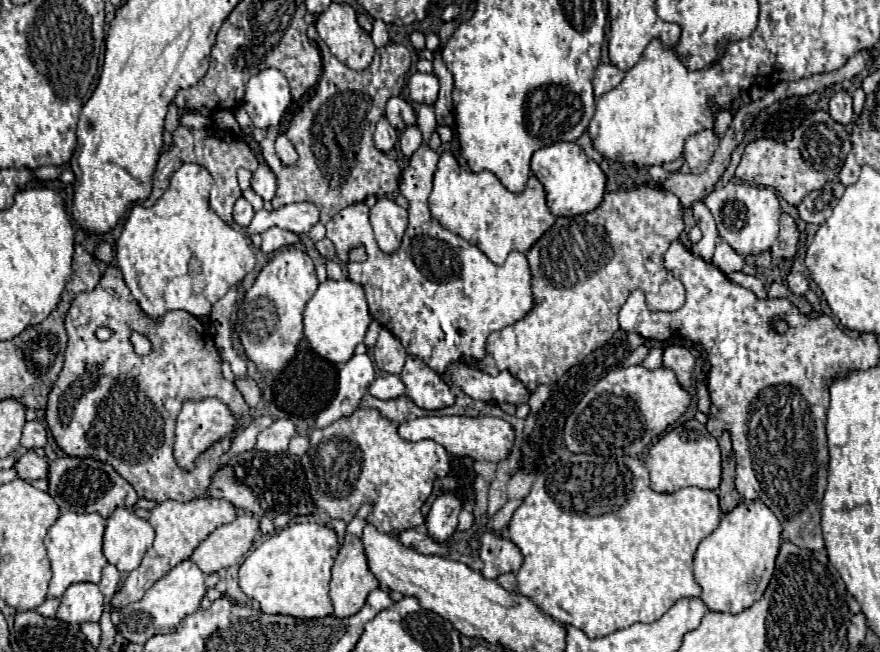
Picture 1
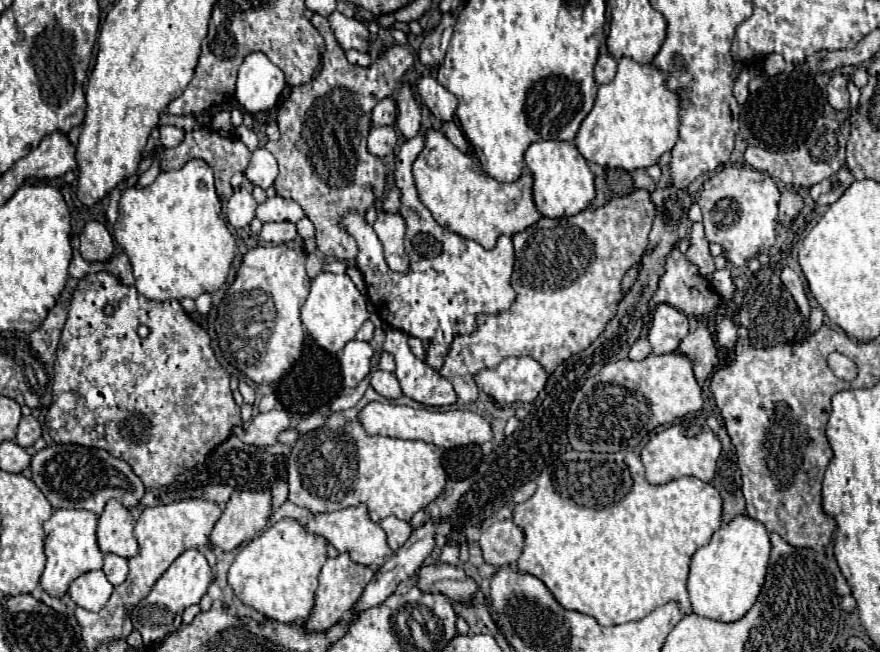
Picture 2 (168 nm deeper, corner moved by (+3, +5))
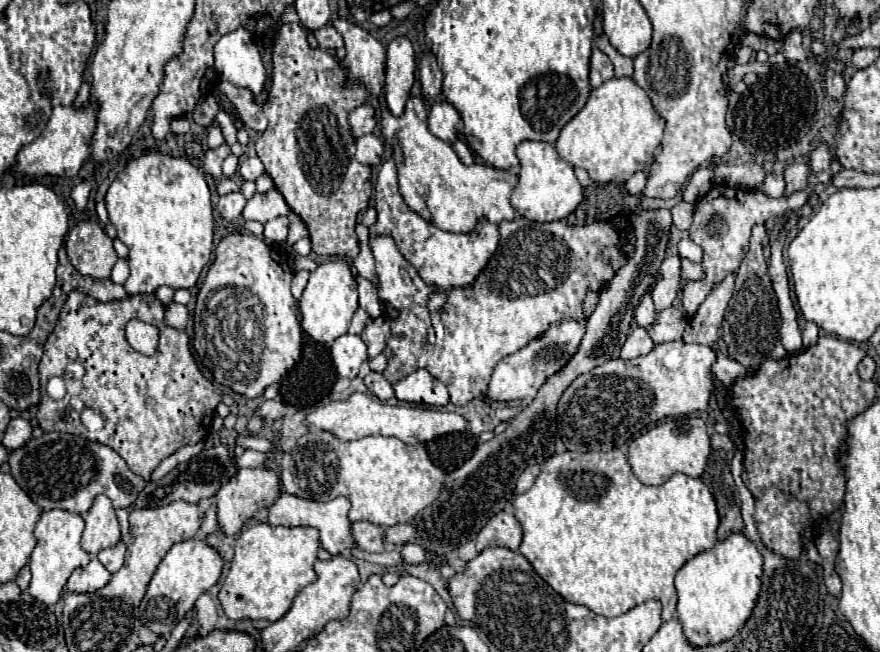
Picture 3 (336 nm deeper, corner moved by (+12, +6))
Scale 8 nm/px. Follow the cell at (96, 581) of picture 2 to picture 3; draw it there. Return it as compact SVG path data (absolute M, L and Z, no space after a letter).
M92 558L92 562L88 566L76 568L72 572L72 576L68 578L66 590L74 592L74 594L90 594L90 592L104 588L110 582L110 578L112 578L112 574L96 558Z

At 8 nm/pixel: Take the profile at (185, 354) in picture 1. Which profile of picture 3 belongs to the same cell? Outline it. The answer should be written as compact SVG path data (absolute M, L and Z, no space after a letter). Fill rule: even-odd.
M72 290L60 312L54 332L48 336L48 340L44 344L44 356L42 356L40 368L38 368L40 370L40 408L38 408L36 418L38 418L40 428L46 432L60 430L60 432L76 434L90 442L100 442L104 446L110 446L126 460L130 470L134 474L138 474L140 478L144 478L146 482L150 482L150 474L166 456L170 456L172 452L176 452L182 446L198 444L210 434L216 406L222 400L220 390L212 382L208 382L204 378L204 374L200 372L200 368L196 366L192 350L190 350L190 336L186 334L186 330L176 330L176 328L168 326L164 322L164 310L166 310L166 306L154 294L136 294L136 296L130 296L124 300L114 300L114 302L102 304L102 302L96 302L94 298L86 296L80 290ZM134 318L142 320L146 324L152 324L160 330L158 350L152 356L144 356L144 354L136 352L126 340L124 328ZM70 360L82 362L86 368L86 374L82 380L66 380L66 396L62 400L52 400L46 392L46 384L52 376L62 376L62 372ZM72 396L78 396L84 402L84 406L98 408L102 412L102 416L104 416L102 430L90 432L80 422L78 412L70 406Z

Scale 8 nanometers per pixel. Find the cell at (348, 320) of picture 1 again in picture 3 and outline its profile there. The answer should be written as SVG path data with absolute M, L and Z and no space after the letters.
M344 260L326 262L320 264L312 274L304 288L304 294L298 302L300 316L302 316L302 328L306 334L310 334L320 344L332 344L338 336L348 332L350 320L358 308L358 290L354 276Z

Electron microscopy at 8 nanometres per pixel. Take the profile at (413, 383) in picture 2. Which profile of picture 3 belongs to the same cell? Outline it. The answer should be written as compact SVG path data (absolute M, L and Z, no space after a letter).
M416 370L406 378L394 384L394 392L398 400L414 402L414 404L428 404L428 406L446 406L450 402L448 388L444 382L436 380L426 370Z

